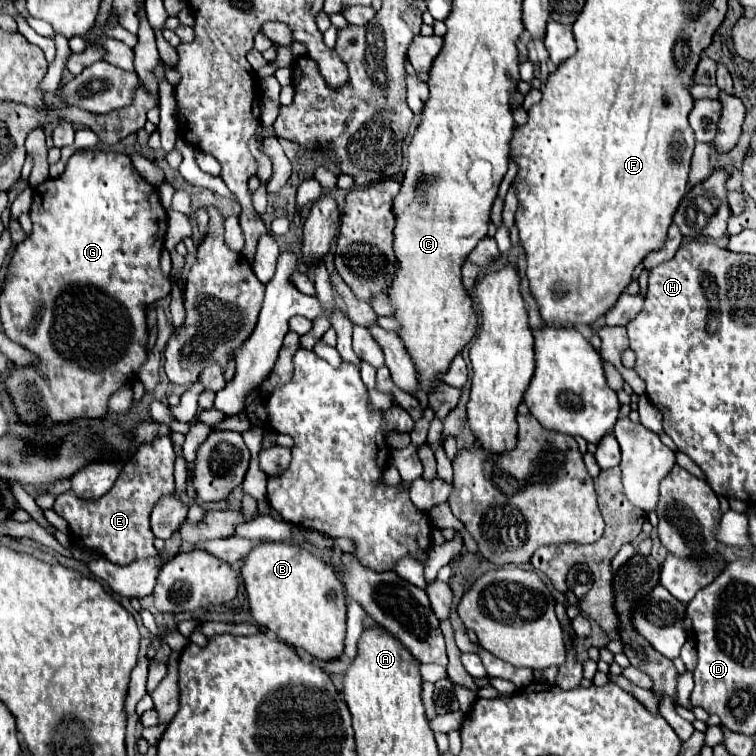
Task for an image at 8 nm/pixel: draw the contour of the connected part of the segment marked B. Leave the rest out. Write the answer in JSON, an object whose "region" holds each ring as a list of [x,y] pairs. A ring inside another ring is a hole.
{"region":[[[262,542],[256,548],[252,548],[252,552],[244,558],[240,574],[244,578],[246,594],[250,600],[250,612],[260,626],[272,630],[278,640],[284,640],[290,646],[304,648],[316,658],[332,660],[342,654],[346,634],[346,592],[342,580],[322,558],[314,558],[312,552],[300,548],[298,544]]]}

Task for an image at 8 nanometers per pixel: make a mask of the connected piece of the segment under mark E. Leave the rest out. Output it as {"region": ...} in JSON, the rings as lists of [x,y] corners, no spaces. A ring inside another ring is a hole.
{"region":[[[158,434],[152,442],[138,446],[134,462],[128,462],[118,480],[100,500],[86,502],[70,490],[54,502],[54,512],[62,516],[72,530],[78,546],[102,552],[114,564],[130,564],[140,558],[156,556],[154,534],[150,530],[150,514],[160,498],[174,494],[174,448],[168,434]]]}

